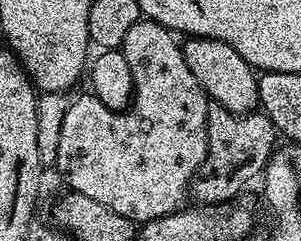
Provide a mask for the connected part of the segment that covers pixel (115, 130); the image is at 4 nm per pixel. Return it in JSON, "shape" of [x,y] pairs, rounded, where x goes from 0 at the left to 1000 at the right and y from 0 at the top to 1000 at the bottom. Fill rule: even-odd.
{"shape":[[[468,75],[422,120],[399,203],[432,274],[442,402],[422,456],[369,456],[336,423],[229,419],[196,568],[183,701],[199,701],[229,793],[299,813],[352,846],[392,896],[455,929],[571,888],[615,851],[611,784],[654,734],[691,643],[691,444],[698,411],[645,332],[621,278],[608,203],[581,145],[505,79]]]}

